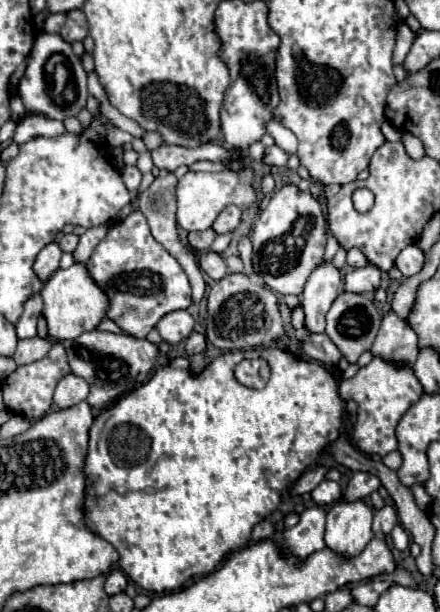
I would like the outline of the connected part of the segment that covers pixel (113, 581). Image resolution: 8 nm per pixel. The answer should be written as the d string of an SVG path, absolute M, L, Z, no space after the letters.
M113 569L105 579L107 595L115 595L115 593L125 591L125 585L127 585L127 577L125 577L125 573L121 569Z

